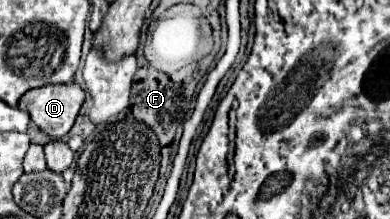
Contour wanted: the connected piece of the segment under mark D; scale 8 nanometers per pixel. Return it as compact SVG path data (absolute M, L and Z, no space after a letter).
M76 83L50 85L22 95L18 107L30 113L30 119L50 135L62 139L74 125L74 119L84 103L84 91Z

